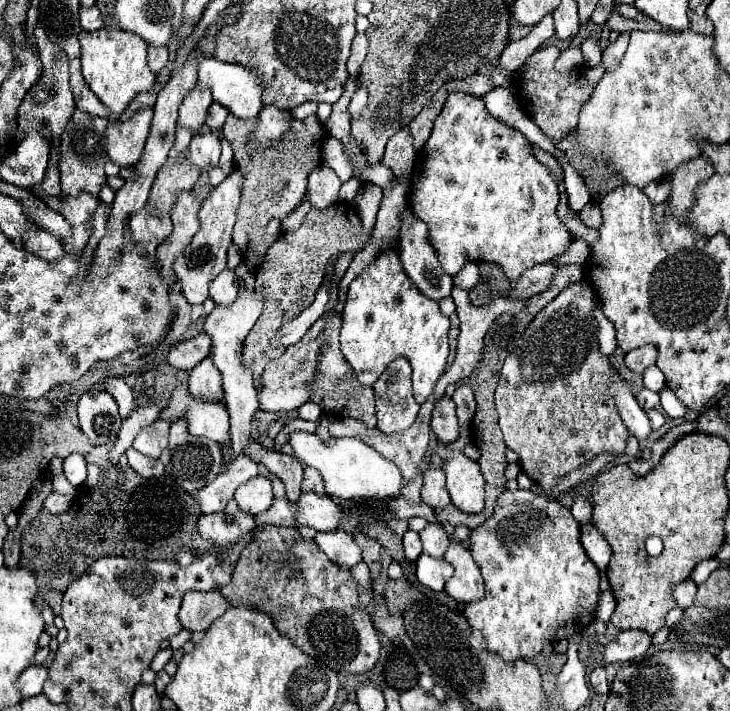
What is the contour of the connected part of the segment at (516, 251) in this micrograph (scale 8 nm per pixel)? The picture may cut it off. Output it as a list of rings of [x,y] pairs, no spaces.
[[[452,92],[446,98],[428,142],[416,154],[408,204],[428,224],[430,242],[450,276],[456,276],[466,260],[474,260],[500,264],[504,274],[514,282],[526,268],[556,258],[572,242],[572,234],[556,214],[558,184],[550,176],[550,170],[536,160],[526,136],[490,116],[480,96],[464,92]]]

